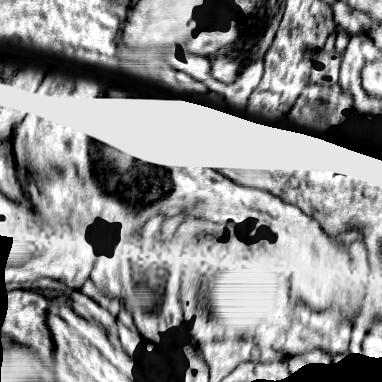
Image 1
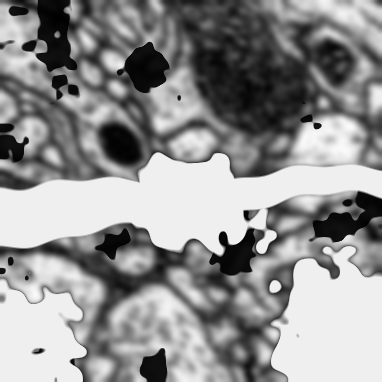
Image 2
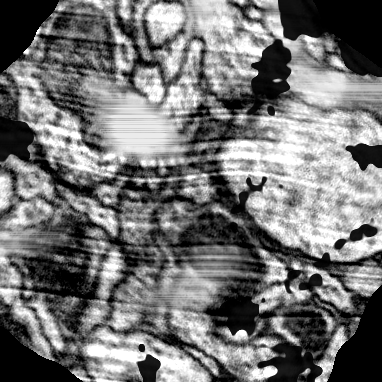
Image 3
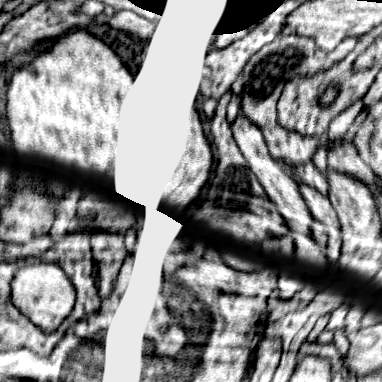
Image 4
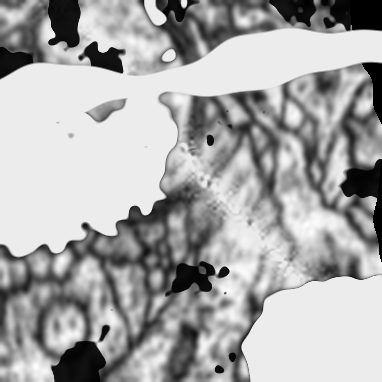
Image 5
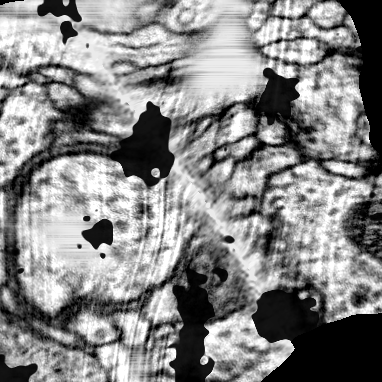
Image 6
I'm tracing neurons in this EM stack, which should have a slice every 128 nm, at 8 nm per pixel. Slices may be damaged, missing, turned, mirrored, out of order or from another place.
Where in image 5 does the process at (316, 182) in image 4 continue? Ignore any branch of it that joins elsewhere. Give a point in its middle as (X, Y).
(325, 89)

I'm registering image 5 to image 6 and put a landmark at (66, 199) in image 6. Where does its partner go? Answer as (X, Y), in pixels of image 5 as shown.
(155, 66)

